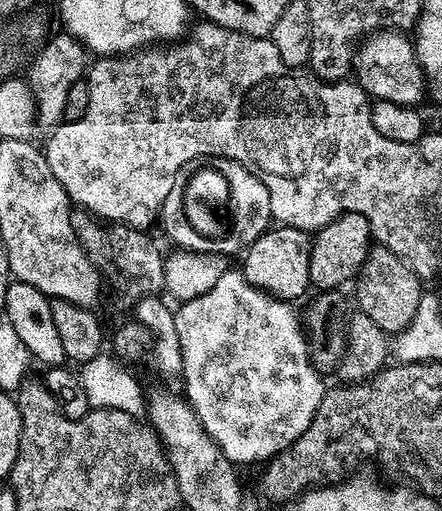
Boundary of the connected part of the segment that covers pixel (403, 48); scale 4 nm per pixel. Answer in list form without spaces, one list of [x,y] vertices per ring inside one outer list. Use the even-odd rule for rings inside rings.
[[[381,30],[373,32],[359,45],[354,56],[354,80],[369,97],[398,102],[399,104],[419,105],[420,99],[425,99],[426,85],[424,72],[416,57],[416,45],[408,40],[403,31]]]

